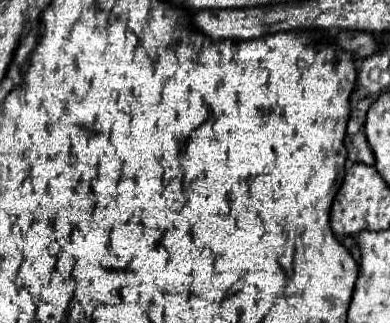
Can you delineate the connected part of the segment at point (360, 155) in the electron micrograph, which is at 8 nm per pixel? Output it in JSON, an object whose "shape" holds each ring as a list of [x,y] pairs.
{"shape":[[[356,133],[352,137],[346,137],[346,147],[348,147],[348,159],[350,161],[362,161],[366,165],[374,165],[374,155],[372,149],[364,137],[364,133]]]}

